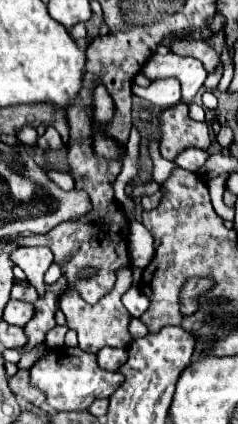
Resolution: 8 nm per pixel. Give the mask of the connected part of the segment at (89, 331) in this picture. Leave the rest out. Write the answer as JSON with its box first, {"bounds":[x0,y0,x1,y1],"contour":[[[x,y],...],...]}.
{"bounds":[59,266,133,352],"contour":[[[129,266],[119,268],[117,272],[117,282],[113,286],[113,292],[109,292],[107,296],[103,296],[103,300],[99,300],[99,304],[91,306],[87,304],[77,290],[65,290],[59,298],[59,308],[67,318],[67,328],[77,332],[79,338],[79,348],[85,352],[99,352],[105,346],[113,346],[113,348],[127,348],[127,344],[131,344],[131,334],[129,334],[129,322],[131,322],[131,314],[127,312],[127,308],[121,304],[121,296],[131,288],[133,282],[133,272]]]}

